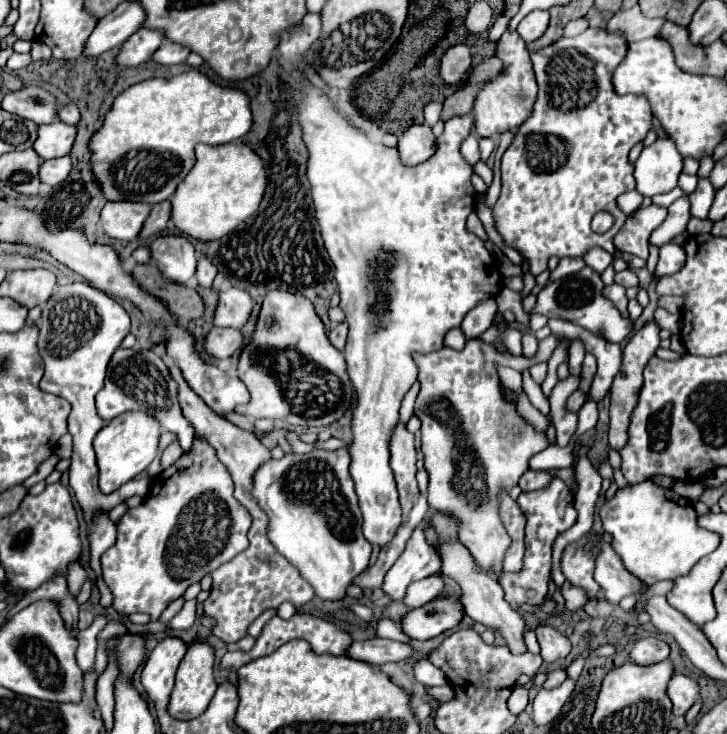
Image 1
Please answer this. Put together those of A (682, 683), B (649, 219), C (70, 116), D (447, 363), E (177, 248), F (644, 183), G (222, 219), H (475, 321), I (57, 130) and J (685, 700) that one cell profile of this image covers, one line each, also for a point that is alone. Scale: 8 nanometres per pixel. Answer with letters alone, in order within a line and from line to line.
A J
B
C
D
E
F
G
H
I

